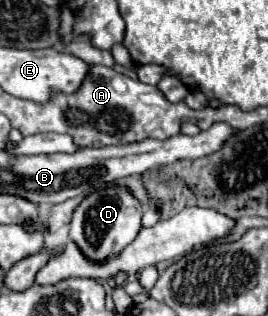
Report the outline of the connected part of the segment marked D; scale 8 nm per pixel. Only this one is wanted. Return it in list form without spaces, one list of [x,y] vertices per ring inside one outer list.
[[[109,184],[91,196],[87,196],[73,214],[71,220],[71,240],[79,246],[83,256],[91,262],[105,262],[109,258],[119,256],[125,246],[129,246],[141,230],[143,208],[141,202],[135,200],[125,188]]]

